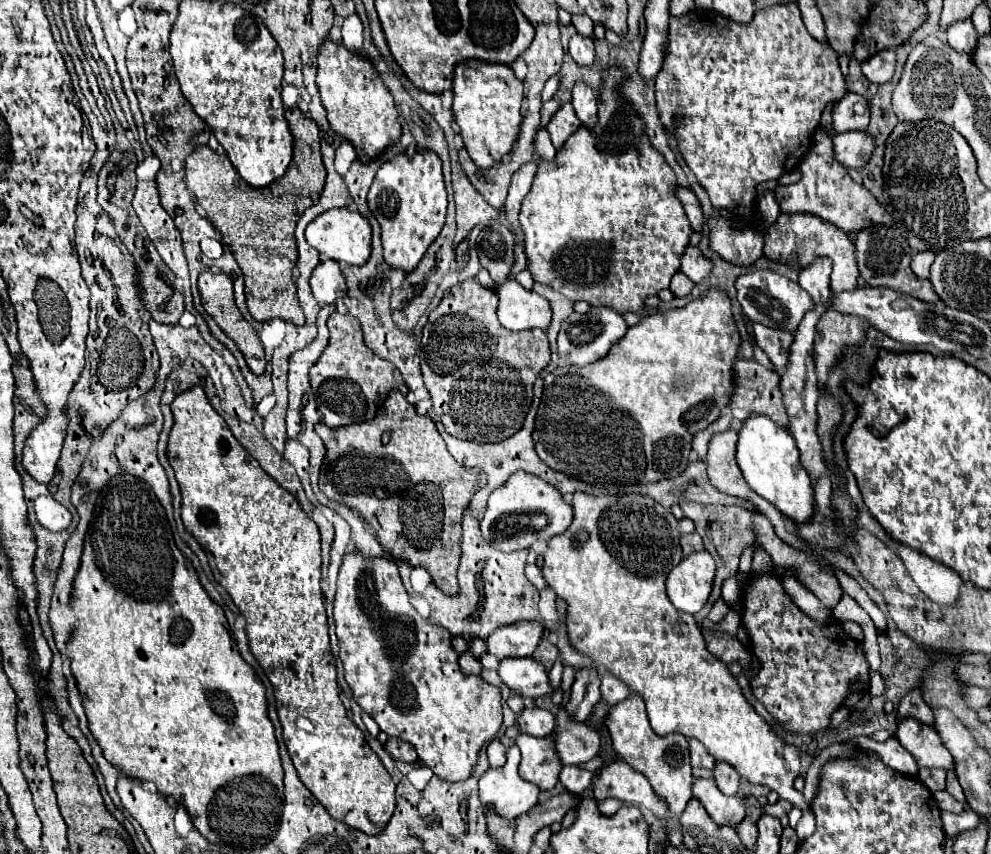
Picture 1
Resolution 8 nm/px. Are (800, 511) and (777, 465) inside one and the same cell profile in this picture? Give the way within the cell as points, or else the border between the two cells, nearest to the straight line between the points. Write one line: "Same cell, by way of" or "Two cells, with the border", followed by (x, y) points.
Same cell, by way of (802, 496)

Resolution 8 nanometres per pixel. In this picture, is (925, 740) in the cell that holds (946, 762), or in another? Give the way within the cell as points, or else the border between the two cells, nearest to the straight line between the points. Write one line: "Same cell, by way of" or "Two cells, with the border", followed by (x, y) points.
Same cell, by way of (934, 752)

